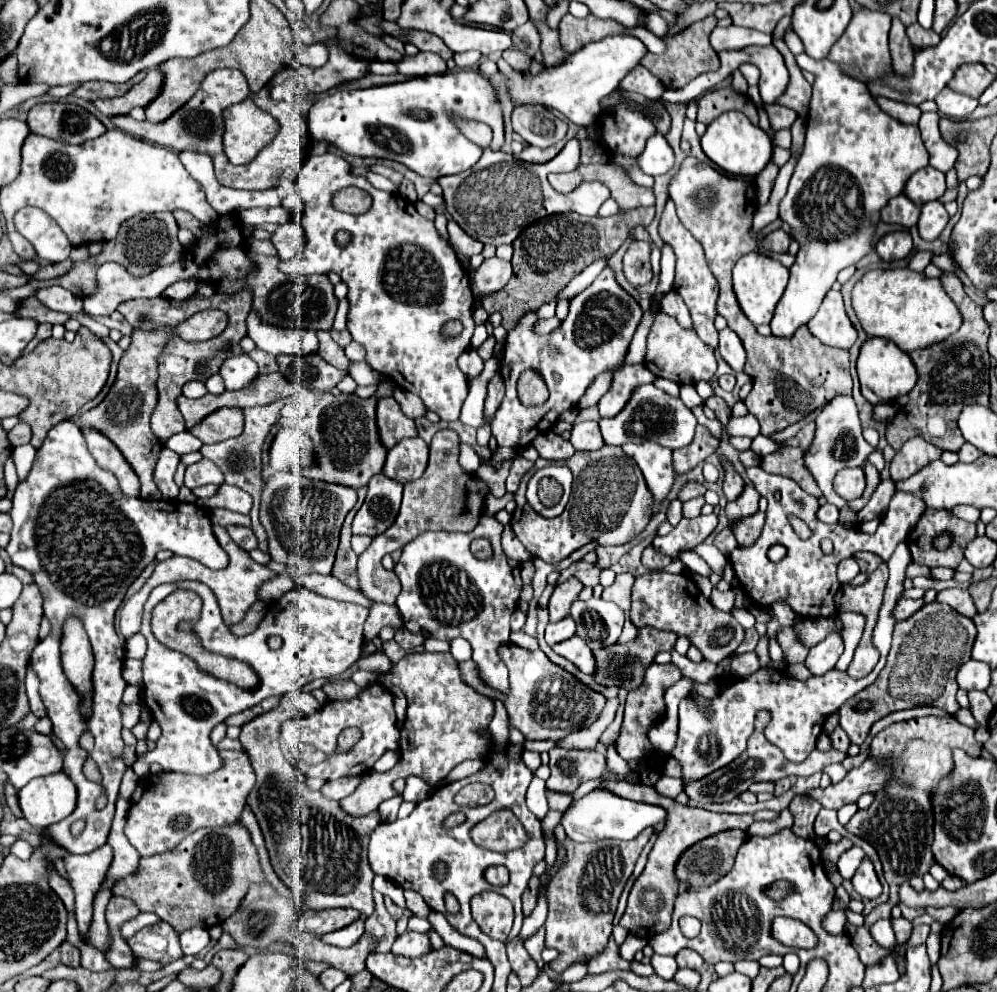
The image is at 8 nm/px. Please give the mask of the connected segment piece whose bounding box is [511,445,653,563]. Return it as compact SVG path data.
M603 445L597 451L583 453L577 451L571 459L561 461L573 473L573 493L567 509L555 519L539 517L525 499L527 479L521 481L515 491L515 511L511 515L511 527L525 549L547 563L559 563L569 557L575 549L595 541L599 545L623 545L641 533L651 517L653 495L639 473L639 467L631 457L625 455L621 447Z

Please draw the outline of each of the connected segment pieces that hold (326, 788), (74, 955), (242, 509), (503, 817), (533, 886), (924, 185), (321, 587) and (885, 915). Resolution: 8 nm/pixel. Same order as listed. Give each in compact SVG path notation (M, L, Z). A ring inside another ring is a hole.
M429 651L409 653L399 663L395 663L393 669L379 679L379 683L385 689L391 689L391 685L397 685L405 693L409 703L405 727L401 731L403 761L397 763L387 773L371 771L363 777L363 781L361 777L343 777L337 781L327 781L321 789L323 795L331 799L341 799L339 803L343 809L347 809L347 813L363 815L363 813L375 811L381 801L393 797L391 783L399 777L417 775L425 779L431 787L435 787L461 761L485 757L487 741L481 737L481 731L493 719L495 705L491 699L475 693L471 687L463 685L463 681L453 677L453 673L457 671L459 671L457 661L453 659L451 653L429 653Z
M65 941L61 947L61 961L67 967L79 967L79 949L73 947L69 941Z
M223 483L219 487L219 493L215 497L201 499L199 505L201 507L207 507L207 509L223 507L223 509L229 509L229 511L235 511L235 513L249 515L249 511L251 511L251 495L245 493L245 491L241 491L239 487L233 487L233 485Z
M493 813L471 829L471 837L479 847L501 853L519 849L529 841L527 831L513 813Z
M533 875L525 893L523 893L523 915L525 917L529 917L531 911L535 909L535 905L537 905L537 887L539 887L539 877Z
M923 167L915 175L909 177L905 183L903 193L915 203L915 205L925 205L927 201L935 201L945 193L945 175L939 173L937 169Z
M309 573L309 575L305 575L303 585L307 589L311 589L313 593L323 595L323 597L331 597L331 599L337 599L337 601L359 603L366 608L370 608L371 606L371 601L363 597L363 595L359 595L357 589L349 589L339 579L335 579L333 575Z
M953 715L947 717L919 717L911 721L893 723L875 735L870 746L869 757L887 757L895 755L895 781L889 783L887 789L874 794L873 805L869 809L859 809L851 821L847 823L847 831L871 843L881 859L885 881L891 887L891 901L875 907L865 923L871 927L877 919L891 919L891 907L897 903L897 889L903 881L909 881L913 875L921 875L929 871L935 863L931 853L931 837L933 837L933 813L931 813L931 785L937 785L941 777L945 777L953 769L951 749L965 749L969 755L981 755L981 743L975 741L973 729L961 725Z

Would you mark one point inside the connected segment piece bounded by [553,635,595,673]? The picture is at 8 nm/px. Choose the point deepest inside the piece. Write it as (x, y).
(574, 649)

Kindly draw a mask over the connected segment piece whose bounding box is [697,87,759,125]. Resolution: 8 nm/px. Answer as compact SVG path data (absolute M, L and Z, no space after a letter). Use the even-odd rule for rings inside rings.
M731 87L709 91L697 101L697 121L705 125L709 125L713 119L717 119L725 111L741 111L749 117L749 121L753 123L759 121L757 107L753 105L753 101L747 95L735 93Z

